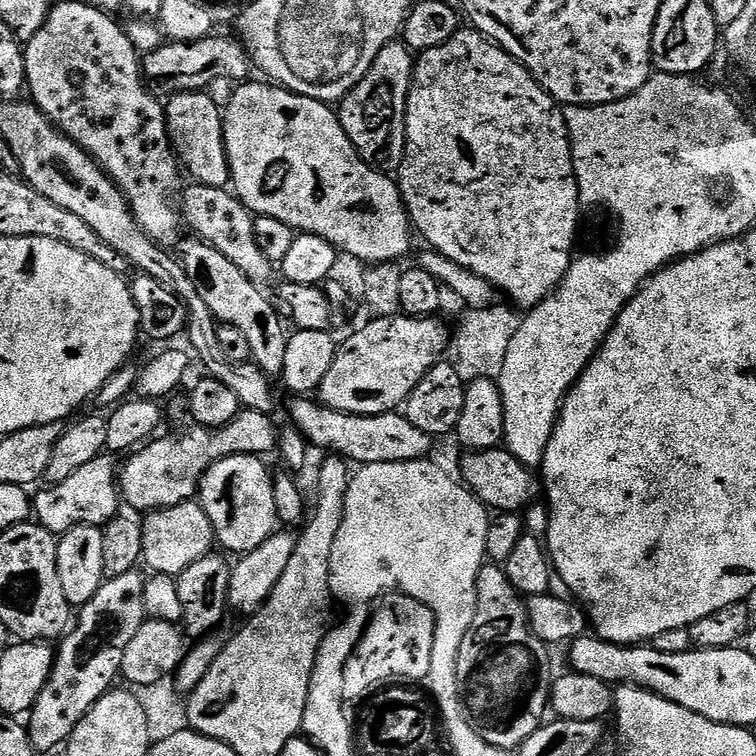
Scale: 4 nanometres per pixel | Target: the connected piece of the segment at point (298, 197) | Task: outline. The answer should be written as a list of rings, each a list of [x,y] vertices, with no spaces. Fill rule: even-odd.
[[[244,82],[235,89],[233,97],[227,107],[223,109],[224,118],[224,141],[226,142],[226,154],[228,155],[228,165],[232,171],[230,181],[235,195],[252,213],[256,216],[269,216],[278,218],[278,222],[286,222],[297,233],[312,232],[318,238],[326,238],[341,253],[353,256],[356,260],[365,260],[365,265],[391,264],[393,262],[403,261],[402,258],[412,248],[412,236],[414,229],[408,218],[408,210],[404,207],[404,199],[400,197],[400,190],[397,181],[391,175],[385,174],[378,168],[366,163],[358,154],[358,150],[350,142],[346,130],[340,125],[340,117],[335,111],[332,112],[327,103],[323,100],[306,98],[296,92],[289,92],[287,88],[277,86],[272,82],[263,82],[264,84],[252,84],[253,82]]]

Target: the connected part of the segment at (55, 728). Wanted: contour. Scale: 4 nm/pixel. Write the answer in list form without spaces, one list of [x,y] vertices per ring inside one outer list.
[[[135,570],[121,577],[105,579],[98,594],[79,609],[70,631],[59,641],[52,677],[46,682],[42,694],[38,694],[38,702],[26,720],[28,736],[37,753],[52,752],[59,744],[60,747],[67,745],[78,722],[86,718],[94,702],[98,702],[98,698],[105,696],[117,683],[123,652],[146,619],[143,608],[146,580],[139,574]]]

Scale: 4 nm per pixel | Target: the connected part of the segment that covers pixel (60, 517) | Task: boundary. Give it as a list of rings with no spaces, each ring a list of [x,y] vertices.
[[[108,454],[99,456],[94,458],[94,462],[86,462],[86,466],[70,474],[66,482],[41,487],[41,492],[35,493],[34,496],[35,523],[53,534],[63,534],[83,524],[105,526],[115,519],[122,508],[122,497],[118,483],[118,468],[117,465],[112,465],[111,459],[113,460],[113,457]]]

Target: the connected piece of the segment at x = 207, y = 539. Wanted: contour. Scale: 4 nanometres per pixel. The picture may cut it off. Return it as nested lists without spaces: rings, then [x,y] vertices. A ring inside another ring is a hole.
[[[189,502],[159,508],[157,512],[149,512],[143,517],[142,550],[143,563],[152,567],[153,573],[177,577],[185,572],[198,558],[209,555],[213,551],[216,532],[212,529],[210,518],[199,502]]]

